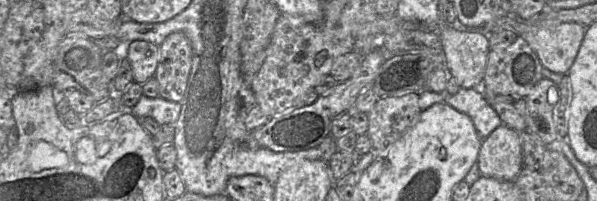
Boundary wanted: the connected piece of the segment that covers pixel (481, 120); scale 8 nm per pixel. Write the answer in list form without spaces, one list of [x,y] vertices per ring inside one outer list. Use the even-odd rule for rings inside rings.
[[[460,87],[456,94],[447,96],[444,103],[468,115],[482,140],[503,124],[480,89]]]

